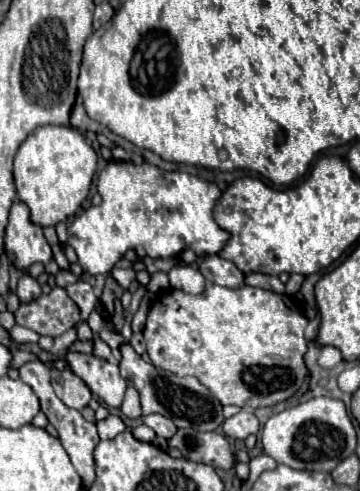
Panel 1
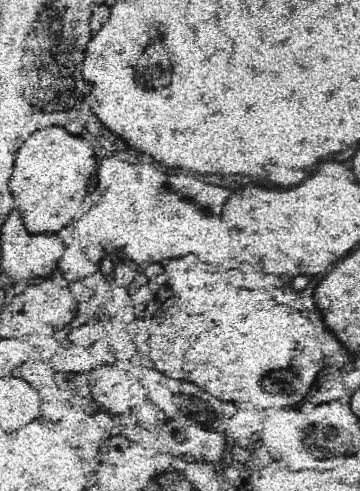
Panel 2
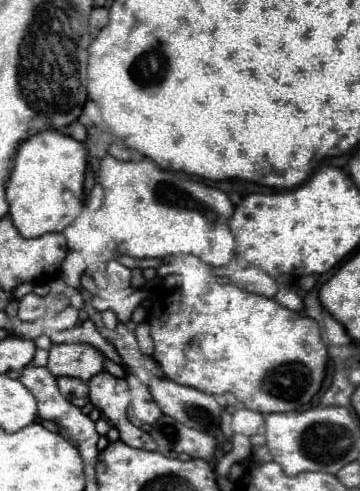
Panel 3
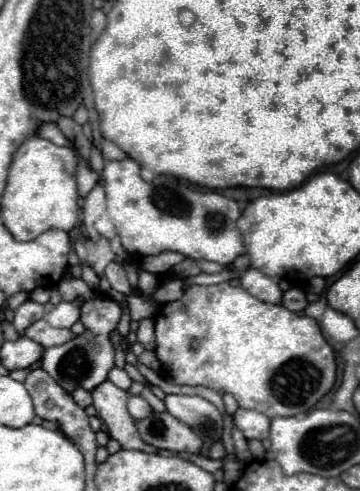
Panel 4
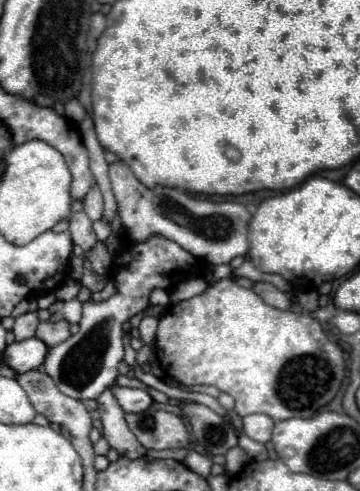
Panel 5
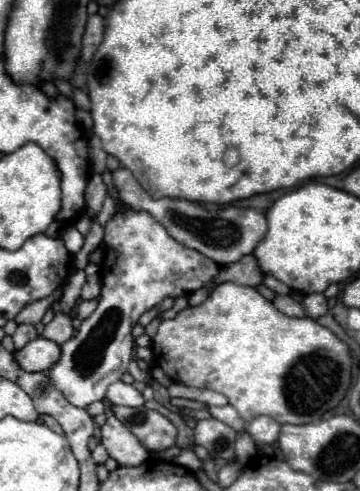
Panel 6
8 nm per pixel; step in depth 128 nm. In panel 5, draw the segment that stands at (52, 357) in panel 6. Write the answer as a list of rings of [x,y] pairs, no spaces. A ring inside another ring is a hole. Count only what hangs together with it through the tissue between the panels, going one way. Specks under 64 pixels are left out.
[[[28,338],[22,342],[14,342],[4,350],[4,364],[14,368],[18,374],[36,370],[44,364],[48,354],[48,346],[38,338]]]

